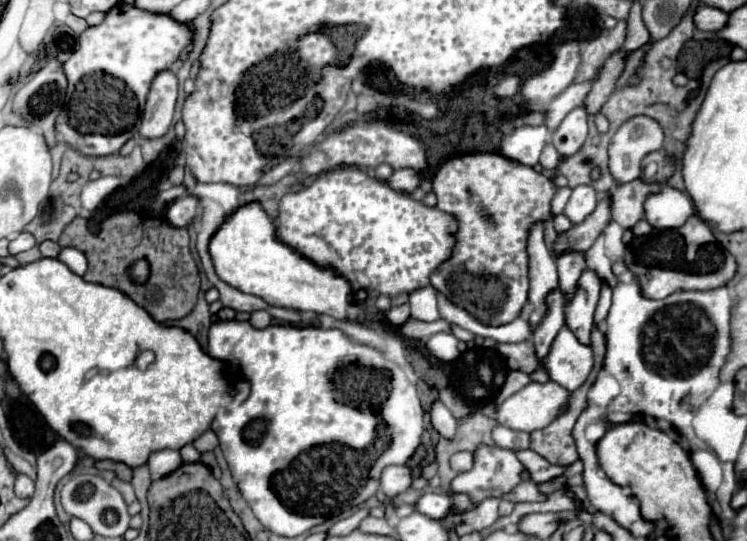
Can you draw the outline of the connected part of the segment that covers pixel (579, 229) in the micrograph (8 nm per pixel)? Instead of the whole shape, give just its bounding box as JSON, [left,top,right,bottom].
[556,192,610,252]

